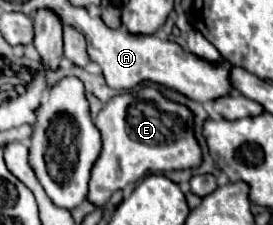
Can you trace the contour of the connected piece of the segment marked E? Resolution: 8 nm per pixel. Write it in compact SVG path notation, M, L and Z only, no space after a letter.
M140 87L124 95L112 97L94 119L102 135L102 151L92 167L88 201L100 209L106 207L112 193L124 189L128 183L136 183L148 173L174 171L198 167L202 161L202 151L192 133L192 113L168 101L154 87Z

